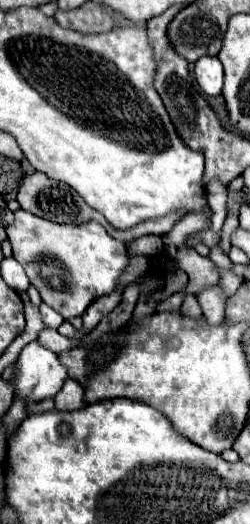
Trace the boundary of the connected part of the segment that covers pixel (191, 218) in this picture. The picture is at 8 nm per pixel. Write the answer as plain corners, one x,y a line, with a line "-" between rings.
210,208
202,214
189,213
185,215
174,225
172,230
164,236
165,245
181,247
186,236
208,229
211,215
212,211

